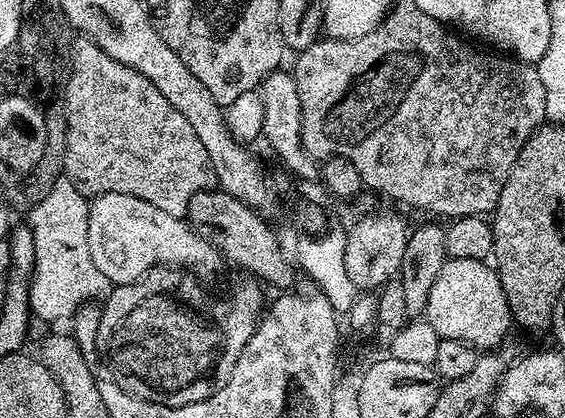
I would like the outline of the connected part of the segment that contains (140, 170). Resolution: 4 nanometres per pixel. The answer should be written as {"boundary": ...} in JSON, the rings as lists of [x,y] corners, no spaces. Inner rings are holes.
{"boundary":[[[88,47],[74,50],[69,81],[65,84],[64,175],[86,193],[131,194],[143,202],[151,202],[151,206],[159,206],[159,210],[167,210],[167,214],[184,217],[191,198],[206,191],[211,184],[209,155],[203,142],[199,142],[191,122],[170,106],[146,76],[111,59],[99,47]]]}

